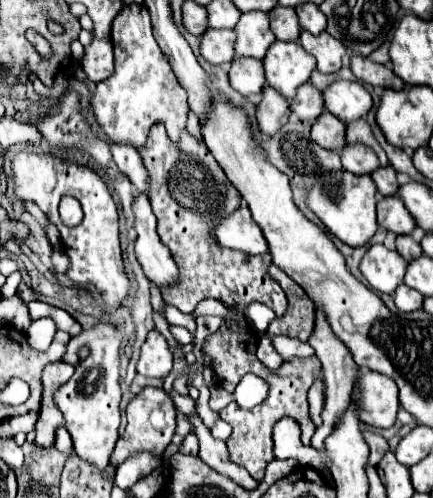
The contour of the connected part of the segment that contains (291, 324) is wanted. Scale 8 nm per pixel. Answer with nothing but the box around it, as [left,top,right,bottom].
[267,263,316,341]

